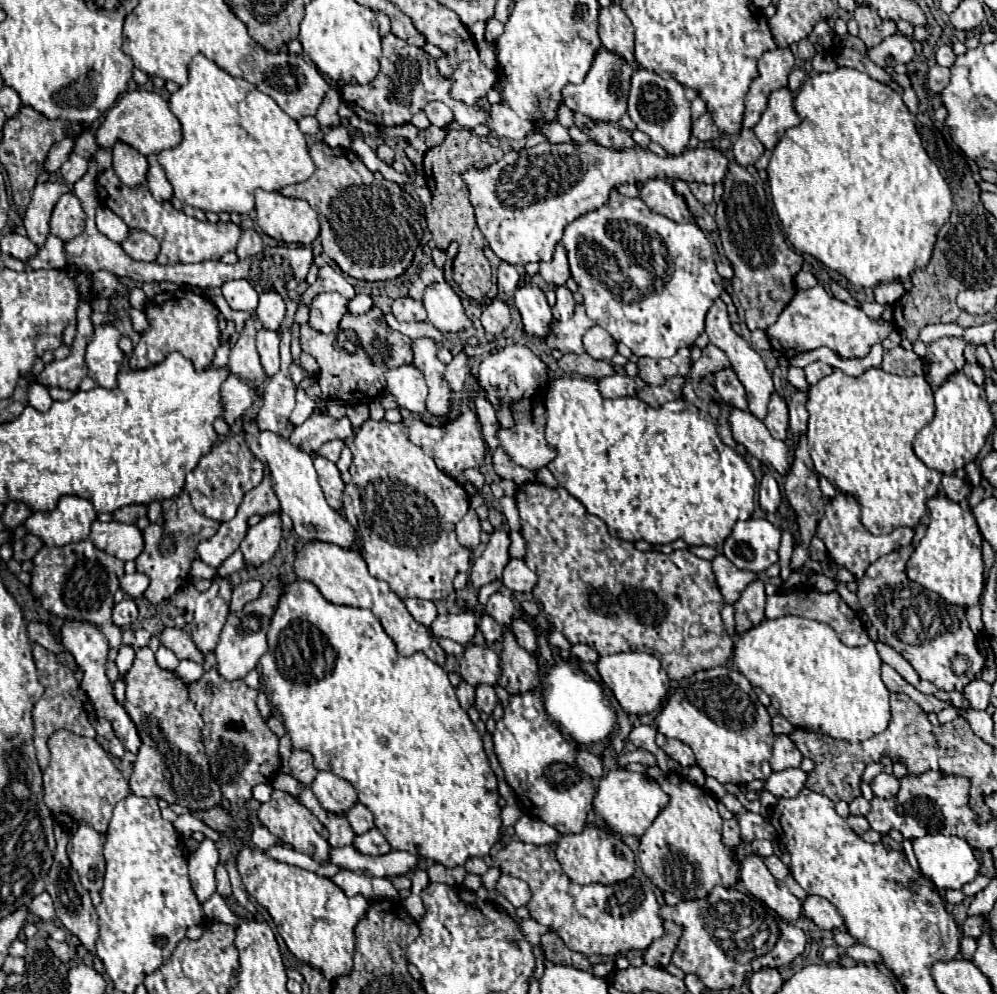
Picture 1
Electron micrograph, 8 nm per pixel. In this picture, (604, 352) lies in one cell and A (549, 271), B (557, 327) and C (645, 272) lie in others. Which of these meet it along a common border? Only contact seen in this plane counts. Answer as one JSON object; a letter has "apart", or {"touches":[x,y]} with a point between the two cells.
{"A":"apart","B":{"touches":[582,338]},"C":{"touches":[608,333]}}

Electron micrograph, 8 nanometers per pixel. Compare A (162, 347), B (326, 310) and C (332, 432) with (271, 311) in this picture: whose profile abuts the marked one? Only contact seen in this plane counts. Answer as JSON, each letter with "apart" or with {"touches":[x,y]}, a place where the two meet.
{"A":"apart","B":"apart","C":"apart"}

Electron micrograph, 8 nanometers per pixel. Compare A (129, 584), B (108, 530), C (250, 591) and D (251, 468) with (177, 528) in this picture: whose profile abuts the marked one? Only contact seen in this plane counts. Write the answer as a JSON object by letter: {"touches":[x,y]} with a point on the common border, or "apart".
{"A":{"touches":[146,577]},"B":{"touches":[143,547]},"C":"apart","D":{"touches":[196,509]}}

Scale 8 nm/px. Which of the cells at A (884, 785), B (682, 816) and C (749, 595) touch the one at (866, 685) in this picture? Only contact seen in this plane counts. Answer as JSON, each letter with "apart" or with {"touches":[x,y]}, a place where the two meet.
{"A":"apart","B":"apart","C":{"touches":[751,627]}}

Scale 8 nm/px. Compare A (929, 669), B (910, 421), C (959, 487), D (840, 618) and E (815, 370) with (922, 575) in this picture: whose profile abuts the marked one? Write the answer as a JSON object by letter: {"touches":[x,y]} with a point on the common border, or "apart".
{"A":{"touches":[925,587]},"B":{"touches":[926,502]},"C":{"touches":[950,498]},"D":"apart","E":"apart"}

